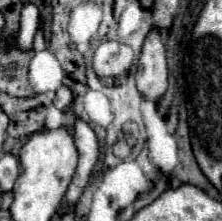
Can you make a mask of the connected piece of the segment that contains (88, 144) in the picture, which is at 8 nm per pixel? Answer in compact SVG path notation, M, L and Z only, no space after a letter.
M80 118L74 124L74 144L78 148L78 168L76 168L76 174L68 186L68 192L66 192L66 200L70 204L76 204L82 190L86 188L92 168L98 160L98 152L100 152L98 138L96 138L94 130Z

